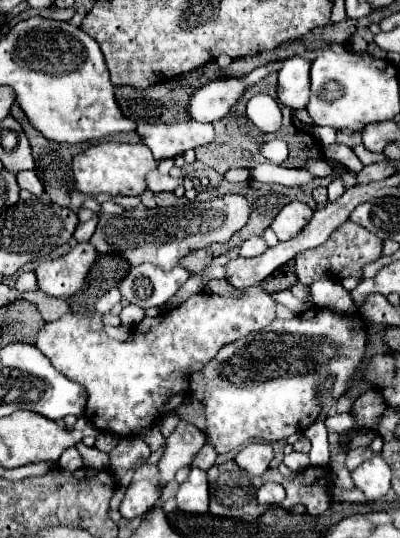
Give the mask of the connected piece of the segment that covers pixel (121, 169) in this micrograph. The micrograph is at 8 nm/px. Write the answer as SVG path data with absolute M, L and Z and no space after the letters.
M104 141L74 157L74 161L72 161L74 185L80 193L92 195L92 197L96 197L100 193L106 193L110 197L118 197L118 195L138 197L146 189L146 181L144 181L146 173L156 169L156 165L158 165L158 161L152 157L150 149L144 143L130 145L130 143Z

